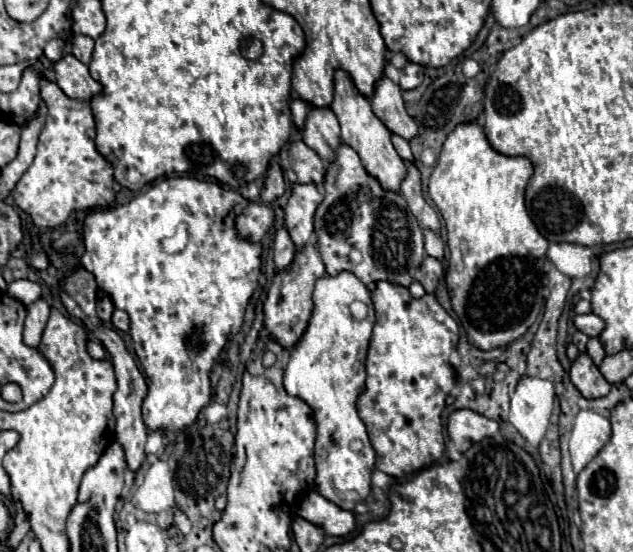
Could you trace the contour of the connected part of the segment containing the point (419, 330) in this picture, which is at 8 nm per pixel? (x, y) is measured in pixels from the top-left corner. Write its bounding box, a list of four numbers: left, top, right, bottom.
[359,282,459,478]

